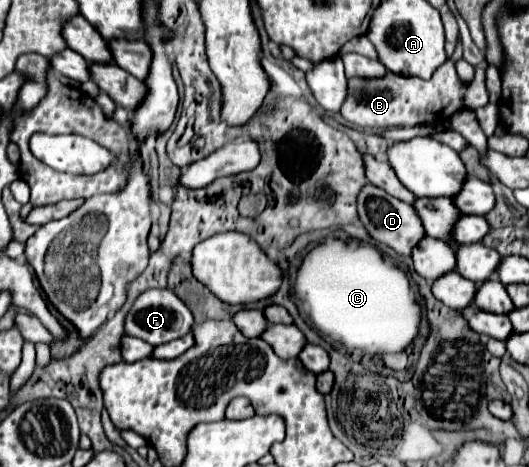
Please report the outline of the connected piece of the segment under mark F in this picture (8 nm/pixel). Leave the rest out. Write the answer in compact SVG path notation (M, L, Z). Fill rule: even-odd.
M170 289L144 291L138 297L138 301L134 303L134 307L128 313L128 317L126 317L126 335L144 339L146 343L150 343L154 347L184 337L186 333L192 331L192 327L194 327L192 313L188 311L188 307Z

